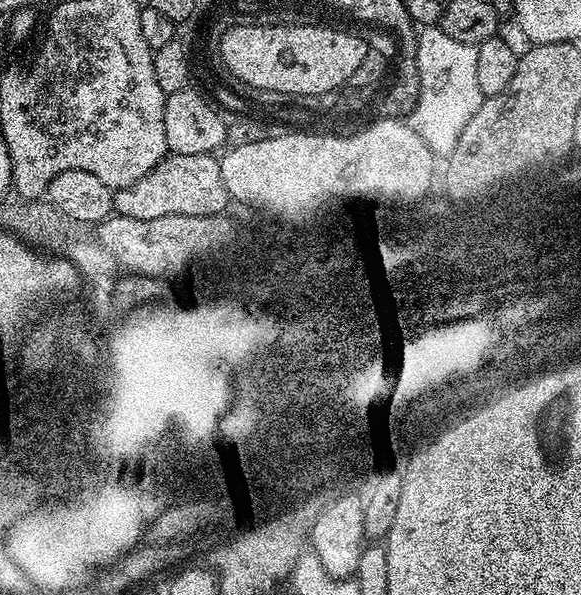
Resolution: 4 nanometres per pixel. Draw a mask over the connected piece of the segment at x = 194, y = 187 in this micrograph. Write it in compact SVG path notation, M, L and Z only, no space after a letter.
M168 153L151 173L143 177L129 189L121 189L113 196L115 212L121 217L136 219L158 219L165 215L194 215L195 217L215 218L230 205L230 198L226 191L226 183L222 183L220 162L213 154L207 156L178 155Z

